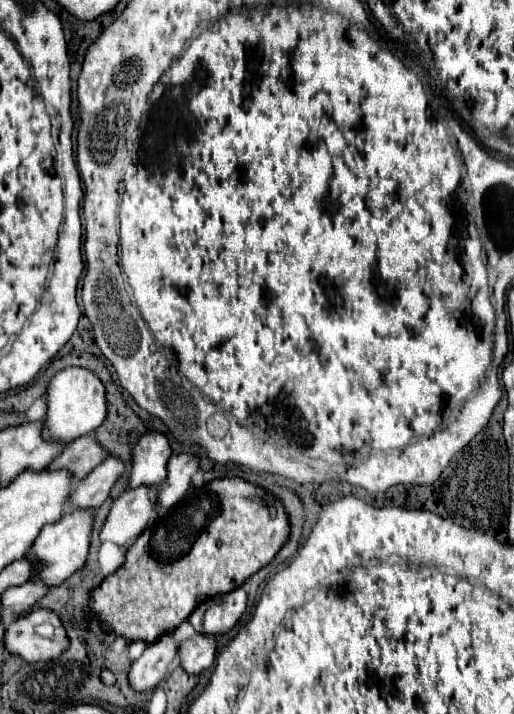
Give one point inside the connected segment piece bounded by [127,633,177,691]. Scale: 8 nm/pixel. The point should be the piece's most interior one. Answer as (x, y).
(149, 670)

